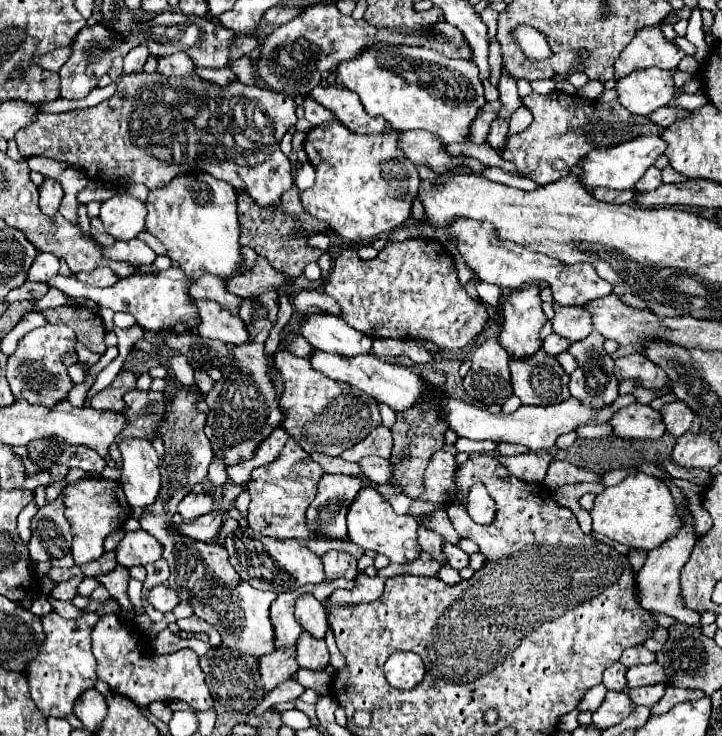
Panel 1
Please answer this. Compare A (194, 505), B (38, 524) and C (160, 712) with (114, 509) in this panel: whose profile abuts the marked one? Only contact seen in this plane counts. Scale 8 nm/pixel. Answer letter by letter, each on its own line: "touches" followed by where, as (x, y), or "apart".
A: apart
B: touches (70, 530)
C: apart

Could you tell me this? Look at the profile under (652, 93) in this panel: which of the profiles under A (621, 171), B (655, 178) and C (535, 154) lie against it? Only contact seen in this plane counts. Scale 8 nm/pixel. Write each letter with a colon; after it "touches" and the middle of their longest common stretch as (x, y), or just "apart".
A: apart
B: apart
C: touches (629, 110)

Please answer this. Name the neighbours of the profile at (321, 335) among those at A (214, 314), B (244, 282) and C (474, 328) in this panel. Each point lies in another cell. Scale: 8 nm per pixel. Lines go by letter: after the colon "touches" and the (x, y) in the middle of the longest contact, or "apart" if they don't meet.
A: apart
B: apart
C: touches (355, 328)

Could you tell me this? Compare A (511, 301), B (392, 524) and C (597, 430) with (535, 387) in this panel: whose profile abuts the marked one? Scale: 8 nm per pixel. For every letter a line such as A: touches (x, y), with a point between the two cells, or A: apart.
A: touches (525, 356)
B: apart
C: apart

